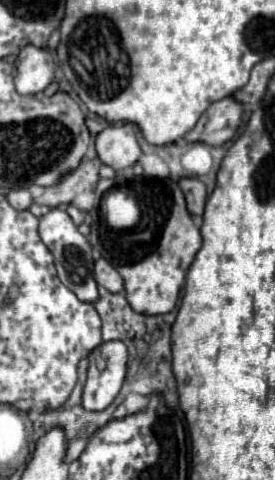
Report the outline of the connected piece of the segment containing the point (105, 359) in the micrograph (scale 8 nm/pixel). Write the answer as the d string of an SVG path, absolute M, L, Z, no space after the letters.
M119 340L103 342L89 354L89 372L83 390L83 408L105 410L121 390L127 372L127 346Z

